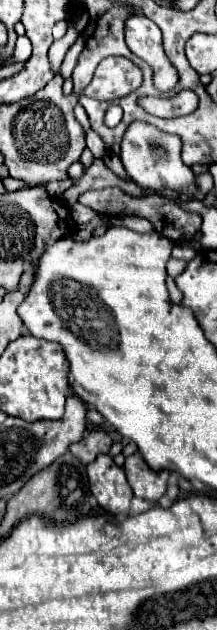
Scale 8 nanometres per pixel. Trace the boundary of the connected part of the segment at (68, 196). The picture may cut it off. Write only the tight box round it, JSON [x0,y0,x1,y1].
[62,159,144,207]

